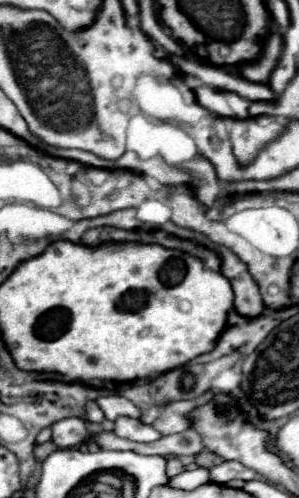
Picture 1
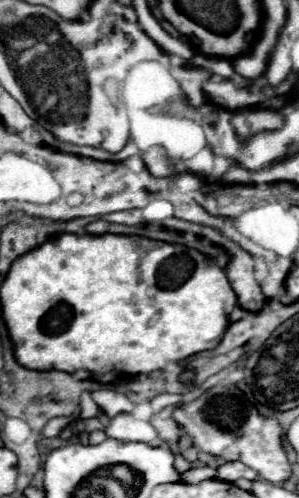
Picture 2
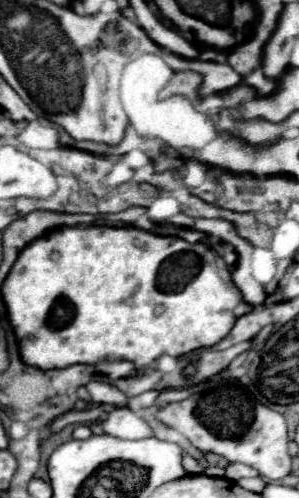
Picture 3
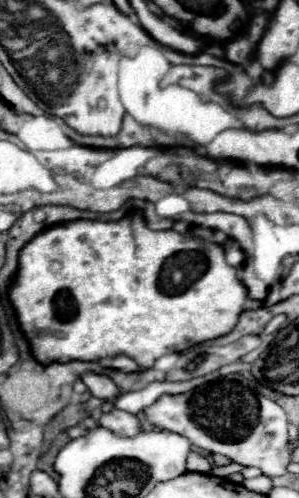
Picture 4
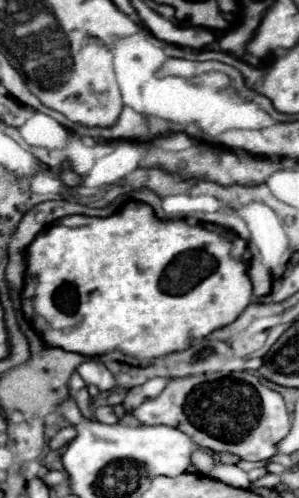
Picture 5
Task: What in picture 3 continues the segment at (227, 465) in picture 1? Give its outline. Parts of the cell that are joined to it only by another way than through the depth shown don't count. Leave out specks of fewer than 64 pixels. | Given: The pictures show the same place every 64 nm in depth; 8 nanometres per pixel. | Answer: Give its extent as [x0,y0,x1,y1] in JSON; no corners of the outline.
[226,464,258,480]

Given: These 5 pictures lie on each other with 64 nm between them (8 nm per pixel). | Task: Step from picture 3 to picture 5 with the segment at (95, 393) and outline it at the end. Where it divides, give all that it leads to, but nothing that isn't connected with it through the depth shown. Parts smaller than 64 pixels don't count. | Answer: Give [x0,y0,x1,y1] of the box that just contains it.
[76,360,116,392]

